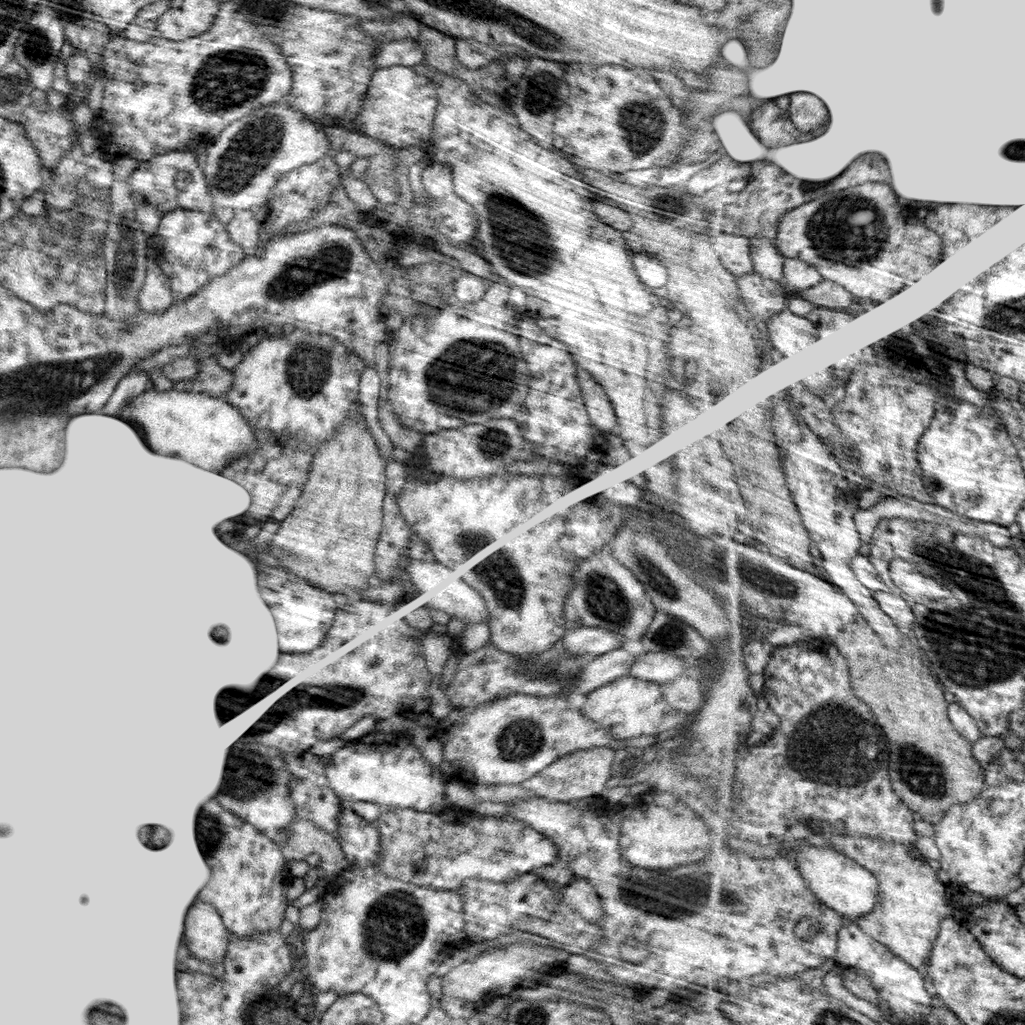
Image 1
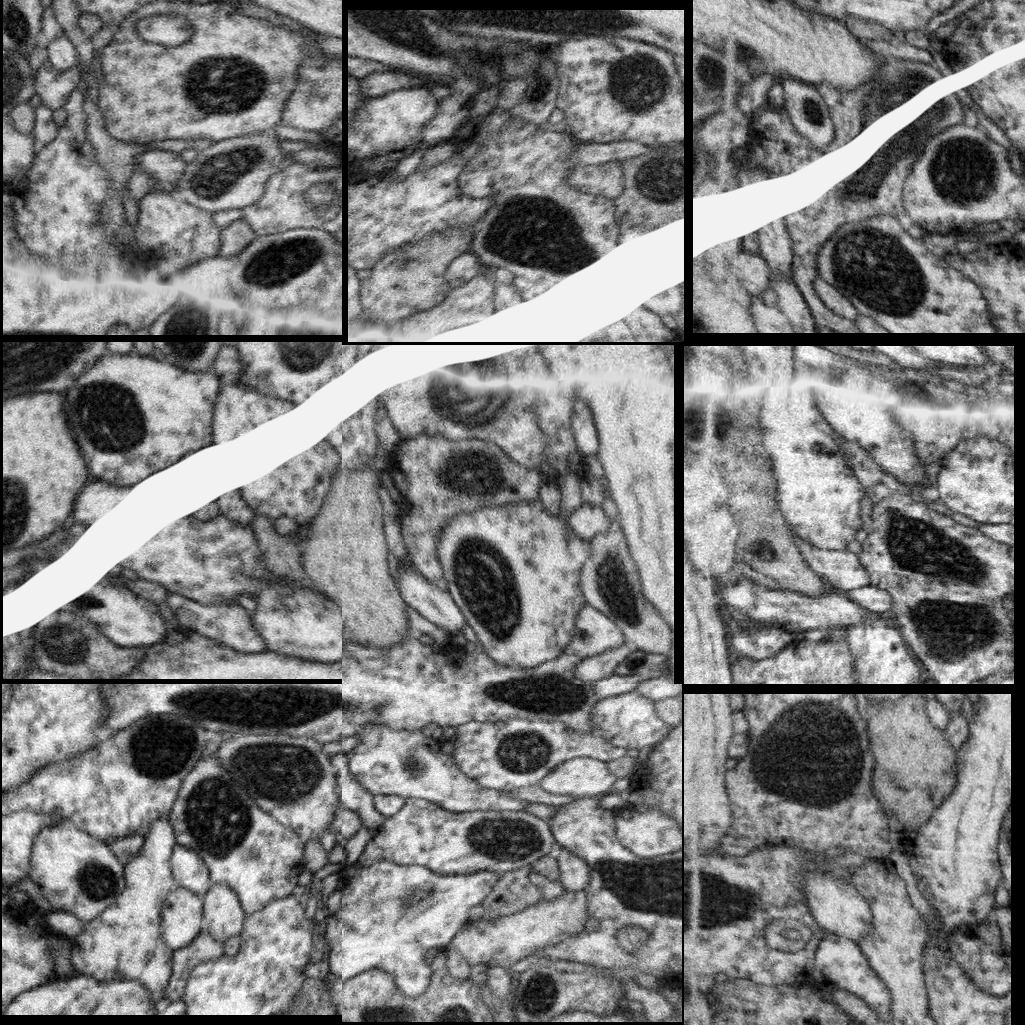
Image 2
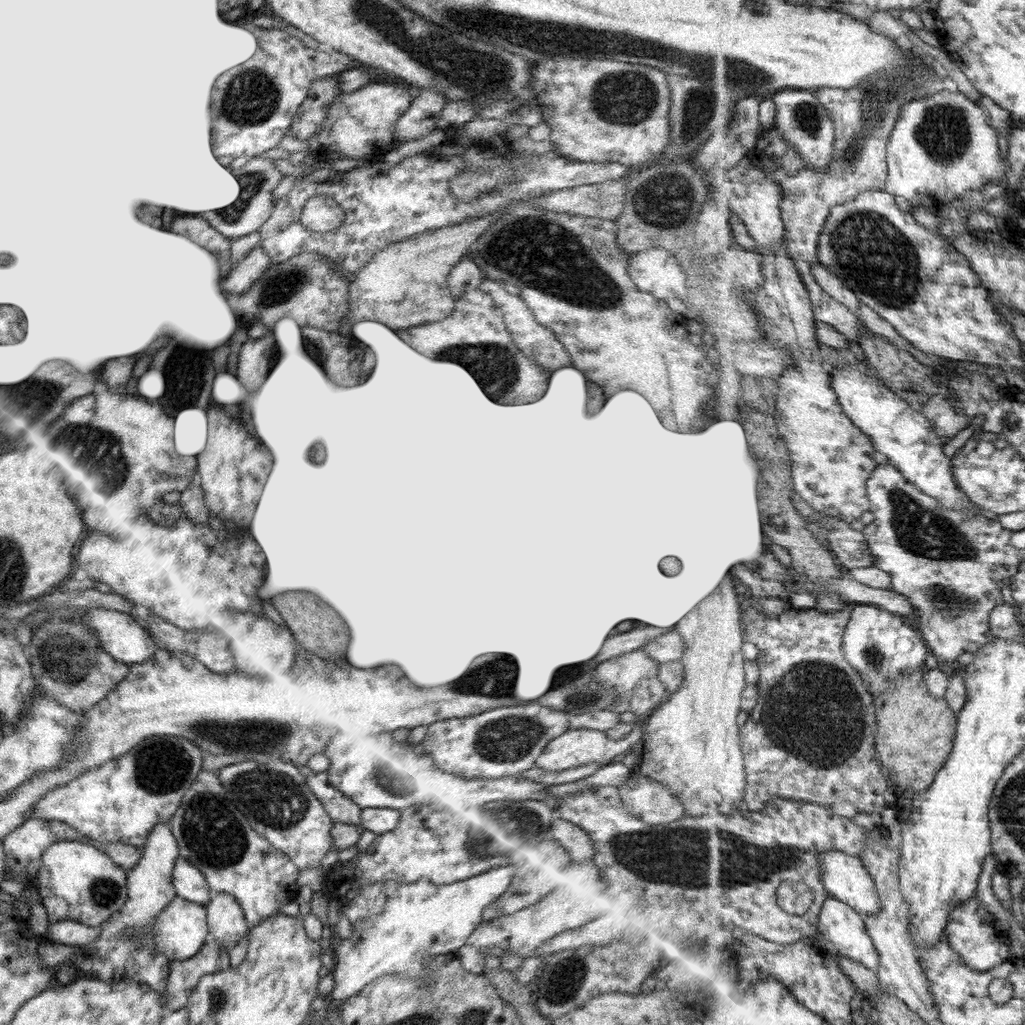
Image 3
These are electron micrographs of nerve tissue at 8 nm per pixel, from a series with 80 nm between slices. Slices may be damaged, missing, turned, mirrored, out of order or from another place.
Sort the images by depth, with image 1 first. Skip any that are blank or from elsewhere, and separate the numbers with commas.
1, 2, 3

